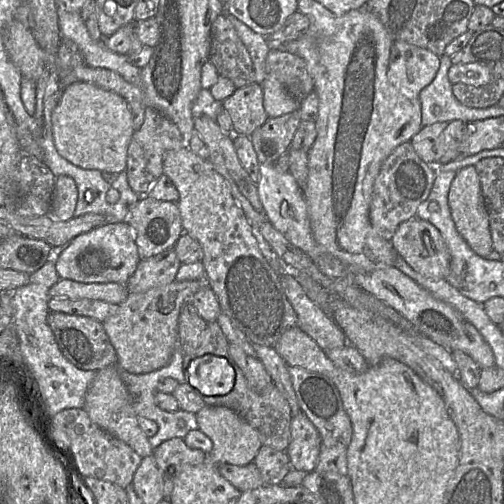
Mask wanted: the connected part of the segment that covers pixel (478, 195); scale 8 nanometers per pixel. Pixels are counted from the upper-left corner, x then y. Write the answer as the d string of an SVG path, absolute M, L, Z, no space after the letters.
M474 166L464 167L456 172L448 192L448 205L455 227L469 247L482 258L489 255L493 250L489 217Z

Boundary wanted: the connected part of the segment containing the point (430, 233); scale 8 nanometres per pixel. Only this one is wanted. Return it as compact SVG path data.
M416 217L402 222L391 243L397 255L423 277L446 278L450 254L438 229L429 222Z

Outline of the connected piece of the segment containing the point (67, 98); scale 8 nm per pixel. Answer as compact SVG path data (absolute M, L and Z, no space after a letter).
M76 82L62 89L61 98L52 113L52 133L58 153L70 163L87 170L119 174L126 171L127 151L134 133L128 102L120 95L86 82Z

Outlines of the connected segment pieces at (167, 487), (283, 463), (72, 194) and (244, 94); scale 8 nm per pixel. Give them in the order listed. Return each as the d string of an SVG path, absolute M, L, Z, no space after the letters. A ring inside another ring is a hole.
M172 438L161 443L153 453L162 479L164 500L169 500L177 479L186 469L204 462L206 453L191 449L181 438Z
M262 445L254 460L264 483L281 485L285 476L292 469L289 457L284 451Z
M62 175L56 178L49 215L60 221L74 217L78 189L73 178Z
M251 83L222 101L232 122L234 135L250 137L268 119L263 106L263 89L260 84Z

